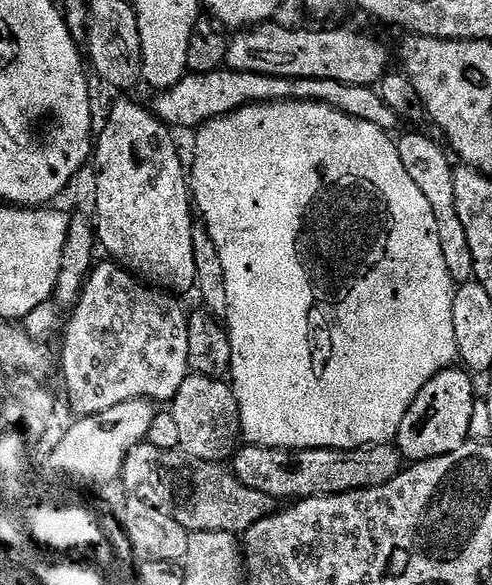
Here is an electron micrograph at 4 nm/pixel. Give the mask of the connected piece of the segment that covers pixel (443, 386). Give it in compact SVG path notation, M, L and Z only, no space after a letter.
M451 367L441 369L416 395L410 410L404 415L402 426L398 429L396 443L409 462L427 461L440 455L448 455L452 451L460 451L460 447L471 440L470 428L474 425L474 381L465 368Z

